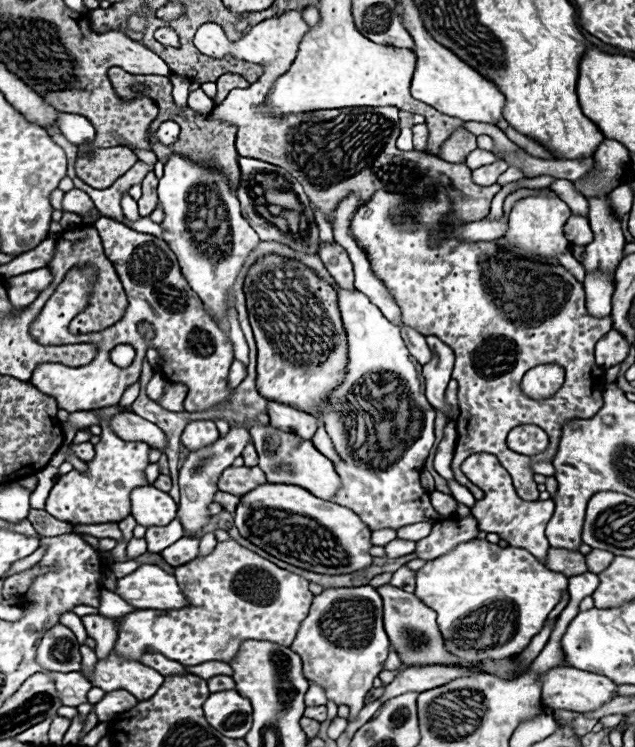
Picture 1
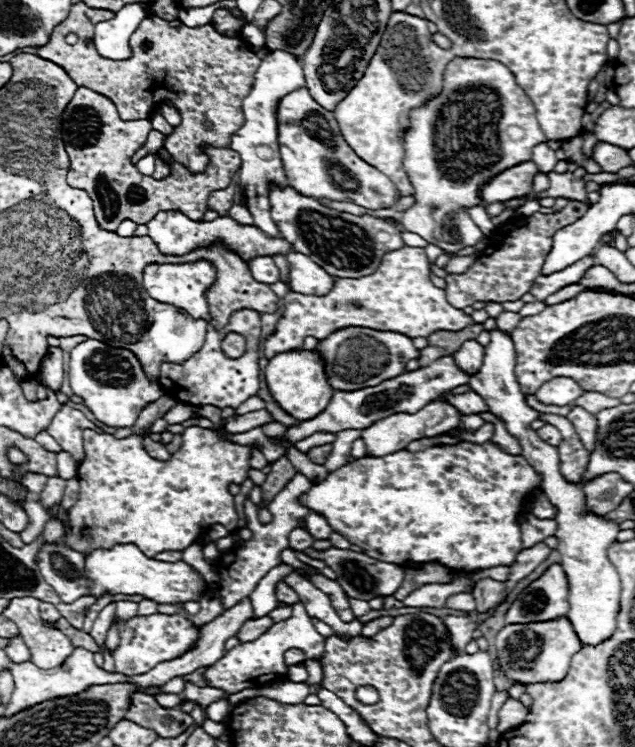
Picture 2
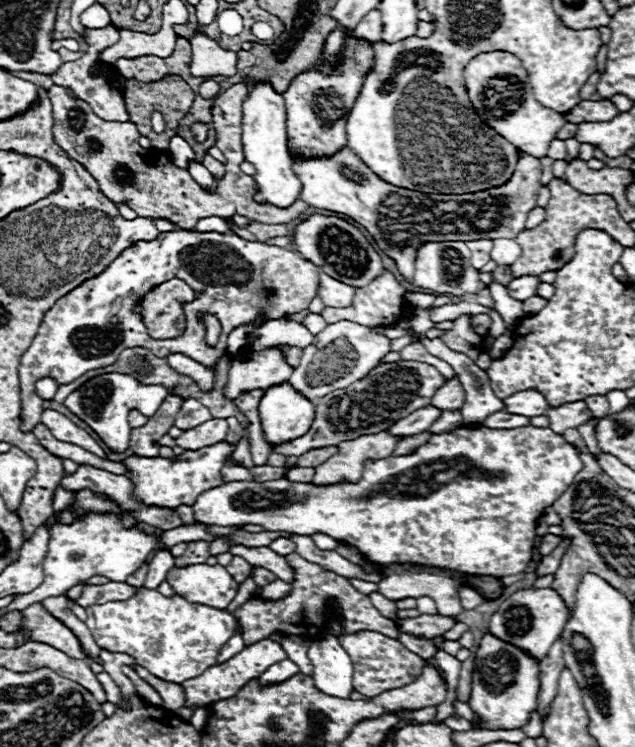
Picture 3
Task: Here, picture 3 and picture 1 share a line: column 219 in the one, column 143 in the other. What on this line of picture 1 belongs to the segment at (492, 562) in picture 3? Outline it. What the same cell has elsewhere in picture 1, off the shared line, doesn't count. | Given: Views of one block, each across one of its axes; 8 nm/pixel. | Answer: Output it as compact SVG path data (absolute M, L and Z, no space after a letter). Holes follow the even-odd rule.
M140 486L132 490L132 516L142 526L166 526L176 518L176 502L168 492L154 486Z

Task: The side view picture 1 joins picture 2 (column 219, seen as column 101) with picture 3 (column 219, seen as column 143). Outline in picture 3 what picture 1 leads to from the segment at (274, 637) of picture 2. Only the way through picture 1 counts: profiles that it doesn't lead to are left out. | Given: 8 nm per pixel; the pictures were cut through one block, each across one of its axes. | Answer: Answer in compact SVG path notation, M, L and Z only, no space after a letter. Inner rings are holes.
M260 640L256 644L250 644L242 652L232 656L230 660L226 660L222 664L216 664L216 666L210 666L208 670L204 670L204 674L200 674L196 678L190 678L188 682L182 682L182 686L186 690L186 706L192 706L192 704L204 706L204 704L212 704L212 702L230 698L230 696L238 694L238 690L244 684L248 684L252 678L258 678L268 666L272 666L276 662L282 662L284 658L286 658L286 652L282 650L282 646L278 642Z

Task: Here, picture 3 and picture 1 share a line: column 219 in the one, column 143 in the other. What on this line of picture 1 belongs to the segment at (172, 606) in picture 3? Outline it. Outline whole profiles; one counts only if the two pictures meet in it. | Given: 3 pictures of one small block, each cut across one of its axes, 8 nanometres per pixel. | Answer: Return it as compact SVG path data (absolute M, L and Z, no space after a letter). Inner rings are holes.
M236 540L218 542L208 556L196 558L176 568L174 576L178 580L182 594L188 598L188 604L176 610L152 610L152 608L134 610L118 618L118 640L114 646L114 652L118 656L140 662L142 654L152 650L184 666L198 666L214 660L230 664L234 656L240 652L242 642L246 640L268 640L280 646L290 646L292 640L296 638L300 622L308 616L314 598L308 590L308 580L278 568L276 564L258 556L256 552L240 546Z

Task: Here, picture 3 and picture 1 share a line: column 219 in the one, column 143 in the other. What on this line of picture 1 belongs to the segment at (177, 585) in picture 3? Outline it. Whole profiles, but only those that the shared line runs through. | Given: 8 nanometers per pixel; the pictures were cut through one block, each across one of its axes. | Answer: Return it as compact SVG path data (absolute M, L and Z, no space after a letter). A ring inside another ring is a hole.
M142 564L132 574L118 578L114 592L134 608L172 610L184 606L176 578L156 564Z

